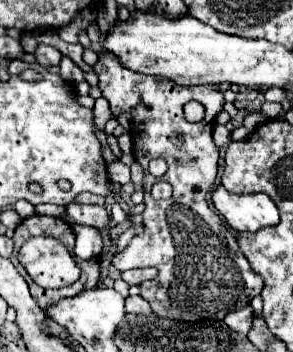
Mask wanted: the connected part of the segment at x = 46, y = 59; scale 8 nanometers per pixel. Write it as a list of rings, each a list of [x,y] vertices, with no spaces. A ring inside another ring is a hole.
[[[40,44],[40,46],[36,48],[34,56],[36,56],[36,62],[38,62],[40,66],[44,66],[44,68],[48,68],[48,66],[58,66],[60,60],[62,60],[62,54],[60,54],[56,48],[44,46],[44,44]]]

